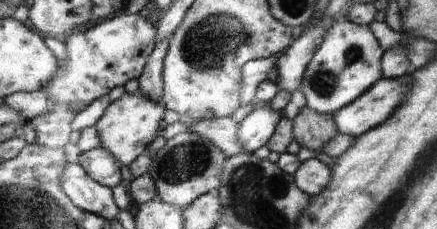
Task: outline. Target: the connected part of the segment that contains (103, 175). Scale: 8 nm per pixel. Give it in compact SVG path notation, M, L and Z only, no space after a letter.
M100 145L87 151L81 151L77 163L86 171L90 178L104 186L112 189L122 183L122 164L108 152L108 149Z

